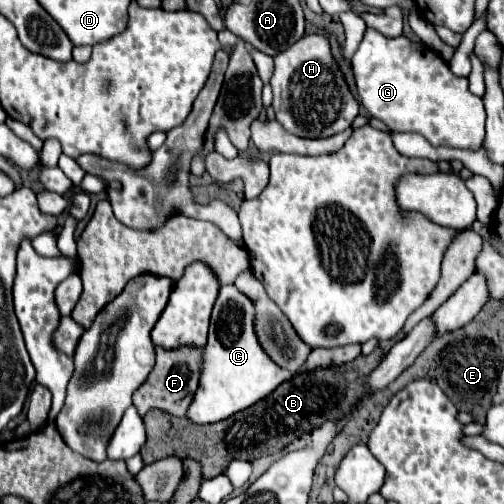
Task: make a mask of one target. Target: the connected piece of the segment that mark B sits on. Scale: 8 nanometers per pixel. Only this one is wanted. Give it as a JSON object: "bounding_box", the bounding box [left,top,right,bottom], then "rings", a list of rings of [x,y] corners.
{"bounding_box":[141,348,383,480],"rings":[[[375,348],[371,354],[359,354],[357,360],[343,364],[341,368],[317,368],[317,372],[295,374],[261,402],[215,424],[193,424],[189,418],[175,418],[153,408],[143,416],[147,428],[147,442],[141,448],[143,460],[145,464],[151,464],[171,454],[181,460],[195,458],[201,460],[203,478],[207,480],[221,474],[231,460],[255,460],[259,456],[277,454],[305,432],[311,432],[333,418],[341,420],[341,416],[351,412],[365,394],[365,378],[381,364],[381,360],[383,350]]]}

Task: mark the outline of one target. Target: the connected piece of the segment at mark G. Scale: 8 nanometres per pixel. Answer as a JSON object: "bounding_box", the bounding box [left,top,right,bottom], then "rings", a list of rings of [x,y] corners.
{"bounding_box":[353,28,485,150],"rings":[[[367,28],[357,52],[353,54],[353,72],[359,90],[361,106],[373,116],[383,120],[391,132],[417,132],[433,146],[451,146],[463,150],[479,150],[485,134],[485,108],[481,98],[469,92],[467,78],[453,76],[447,62],[429,46],[411,42],[405,36],[385,38],[373,28]]]}

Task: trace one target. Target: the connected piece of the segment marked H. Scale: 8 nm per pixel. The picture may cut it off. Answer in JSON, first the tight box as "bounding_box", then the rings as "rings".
{"bounding_box":[271,34,359,138],"rings":[[[325,34],[303,36],[291,48],[277,54],[271,88],[277,120],[285,130],[301,138],[329,138],[349,128],[359,114],[359,102],[351,94],[337,60],[331,56],[331,44]]]}

